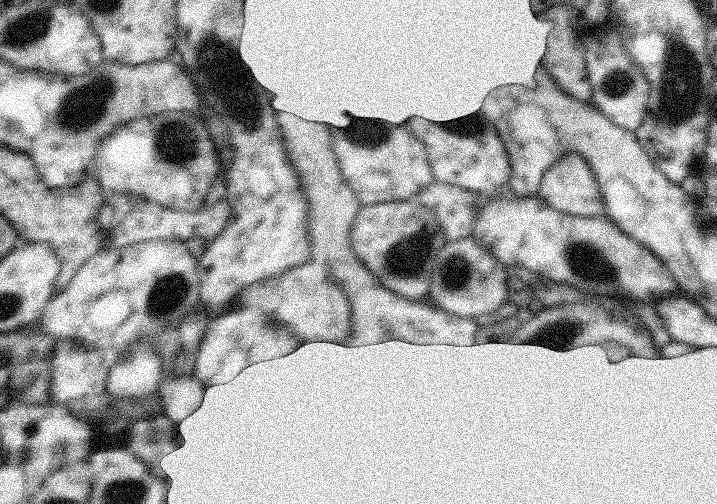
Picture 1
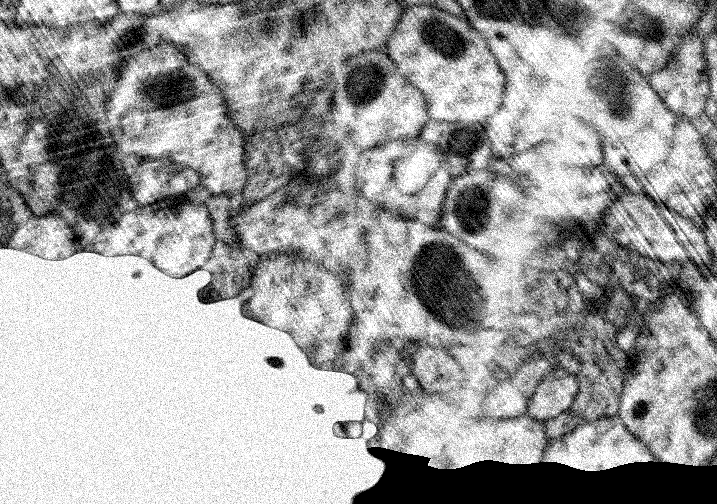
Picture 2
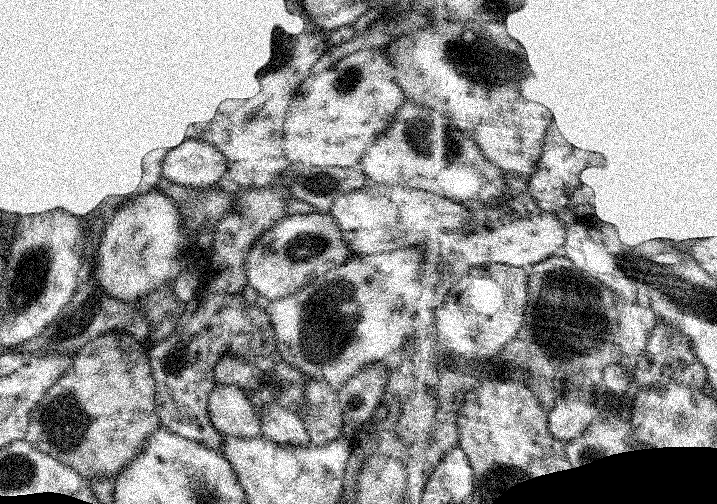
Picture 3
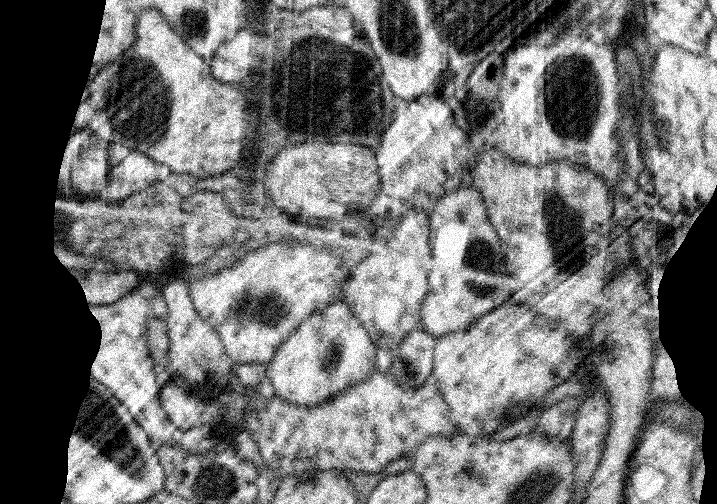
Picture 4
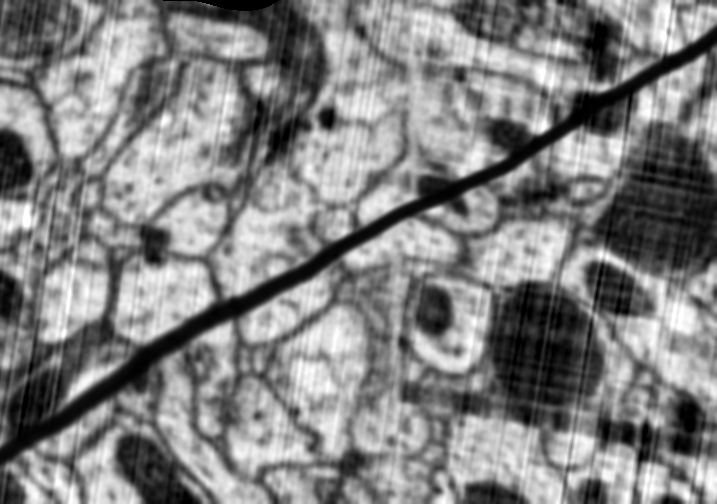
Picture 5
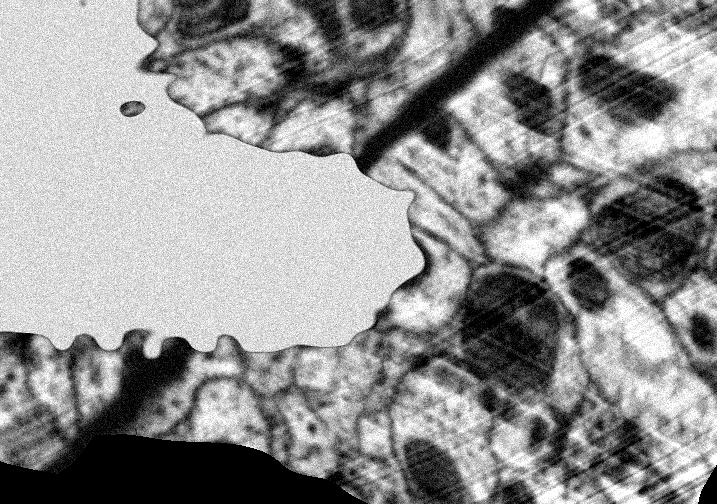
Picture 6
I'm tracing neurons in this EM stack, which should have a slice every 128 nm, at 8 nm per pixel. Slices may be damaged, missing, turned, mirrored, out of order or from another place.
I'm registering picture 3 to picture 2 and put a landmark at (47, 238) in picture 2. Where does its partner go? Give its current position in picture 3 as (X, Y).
(716, 241)

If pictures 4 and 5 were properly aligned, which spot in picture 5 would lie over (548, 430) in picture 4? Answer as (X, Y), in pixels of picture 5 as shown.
(277, 85)

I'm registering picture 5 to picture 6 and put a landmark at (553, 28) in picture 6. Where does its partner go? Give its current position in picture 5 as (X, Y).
(542, 81)

